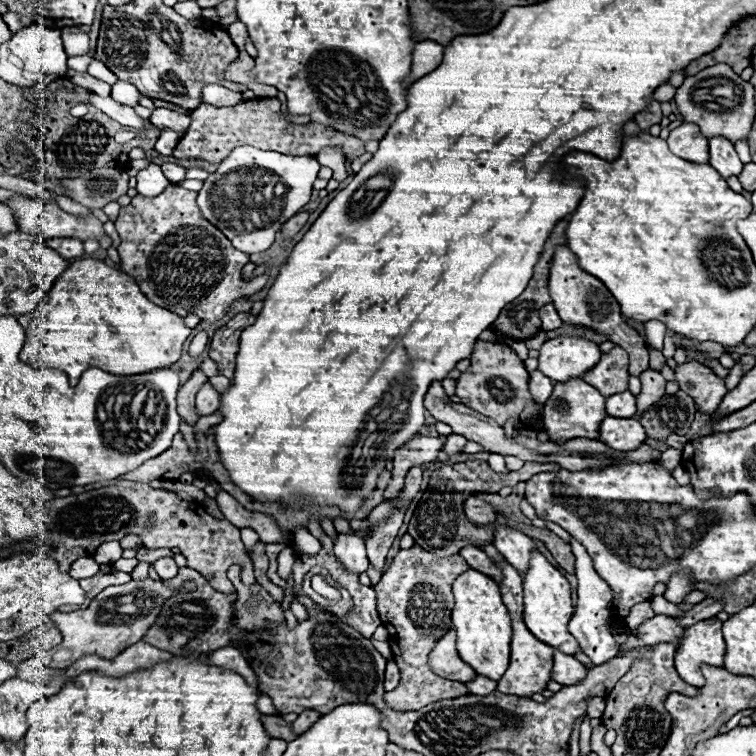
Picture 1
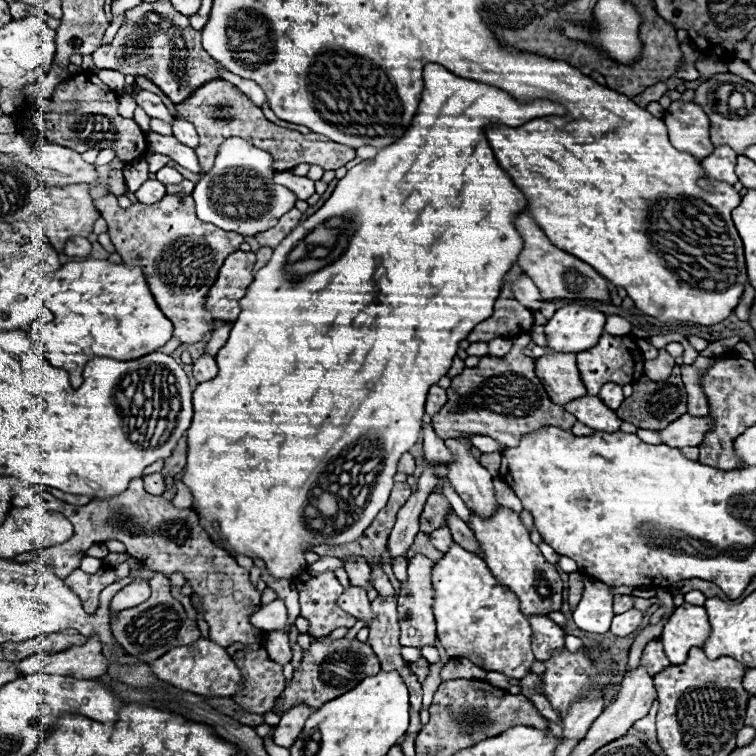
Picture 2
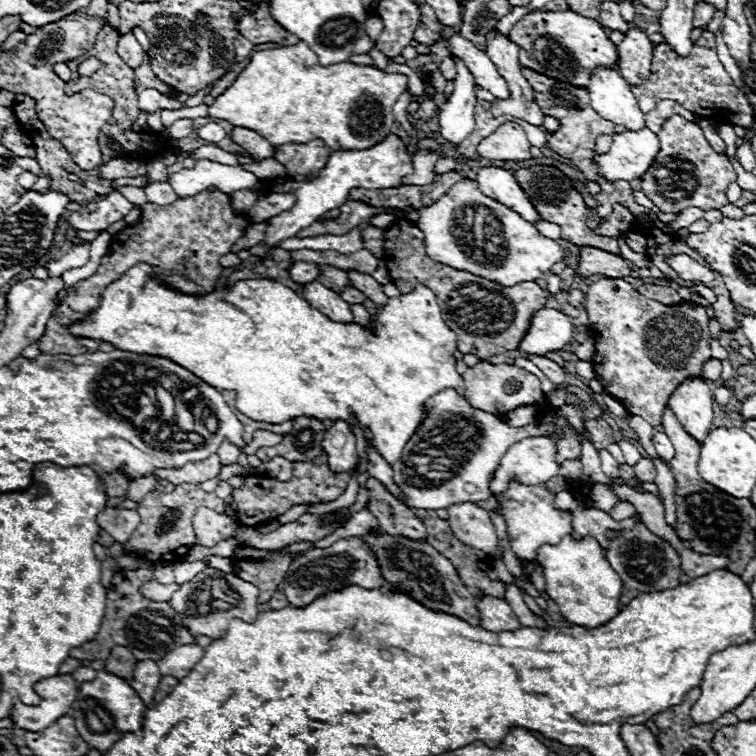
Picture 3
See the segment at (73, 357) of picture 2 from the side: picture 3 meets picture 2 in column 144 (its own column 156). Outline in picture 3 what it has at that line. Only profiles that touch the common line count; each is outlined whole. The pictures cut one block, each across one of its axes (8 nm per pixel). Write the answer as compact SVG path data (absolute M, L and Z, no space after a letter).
M138 264L134 268L130 268L126 272L126 276L122 276L120 280L112 282L104 292L102 292L102 300L100 300L100 308L94 310L86 322L82 324L72 324L70 332L74 336L88 336L88 338L96 338L102 342L110 342L114 344L118 350L126 350L126 352L134 352L134 354L150 354L150 356L162 356L162 358L170 358L176 364L184 366L186 370L194 372L198 378L206 380L206 384L218 388L218 390L236 390L236 408L246 414L252 420L260 420L260 422L270 422L270 424L280 424L284 420L290 418L298 418L298 416L314 416L318 420L346 420L350 422L350 414L354 412L360 420L362 426L368 426L370 430L374 430L374 448L384 456L384 460L388 464L394 464L396 460L400 460L402 456L402 448L404 444L410 440L410 436L414 434L414 430L418 428L418 424L424 420L422 414L422 404L424 400L428 400L430 396L438 394L444 388L456 388L462 396L464 396L464 382L462 376L456 372L456 358L452 358L452 354L456 352L456 334L446 326L446 322L442 320L442 308L436 302L436 296L426 288L426 286L416 286L410 294L402 294L396 298L390 298L388 304L384 308L380 308L380 312L376 316L372 316L378 334L372 336L368 334L362 326L358 324L338 324L328 320L322 312L318 312L316 308L312 308L300 294L296 294L294 290L290 290L288 286L274 282L274 280L242 280L232 288L216 288L214 292L202 296L202 298L194 298L194 296L184 296L180 292L174 292L170 288L166 288L162 282L154 280L150 276L152 268L148 264Z

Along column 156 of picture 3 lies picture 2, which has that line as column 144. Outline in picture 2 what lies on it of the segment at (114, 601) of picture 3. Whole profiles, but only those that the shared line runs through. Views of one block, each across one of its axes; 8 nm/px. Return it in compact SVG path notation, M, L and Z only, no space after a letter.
M154 574L150 578L150 586L152 586L150 600L146 600L140 606L122 610L120 616L110 624L112 634L116 636L118 644L128 654L132 654L132 656L136 656L136 658L140 658L144 662L152 662L152 660L164 656L168 650L172 650L176 646L186 646L190 642L196 642L202 636L196 622L188 618L182 604L172 598L170 580L164 574Z

